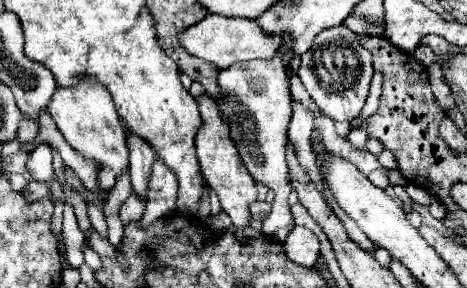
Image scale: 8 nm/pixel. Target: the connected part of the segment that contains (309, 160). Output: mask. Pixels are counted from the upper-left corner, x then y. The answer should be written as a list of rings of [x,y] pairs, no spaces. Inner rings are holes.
[[[296,102],[292,122],[290,122],[290,128],[288,128],[288,138],[290,138],[290,144],[292,144],[294,152],[296,152],[296,158],[298,158],[300,166],[308,172],[308,176],[316,184],[318,192],[324,196],[324,182],[320,178],[320,170],[316,166],[316,154],[314,154],[312,142],[310,142],[312,128],[314,128],[312,112]]]

